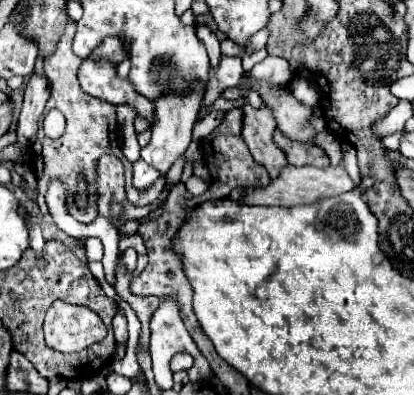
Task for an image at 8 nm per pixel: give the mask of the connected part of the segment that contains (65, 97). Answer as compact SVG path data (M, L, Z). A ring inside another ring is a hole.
M68 19L68 25L64 29L64 35L60 37L60 43L56 45L56 51L52 55L48 55L48 59L44 59L44 73L52 83L52 95L46 103L44 113L48 113L50 109L58 109L64 113L66 117L66 131L62 137L58 139L50 139L46 137L43 131L43 117L40 117L38 128L38 145L42 145L42 161L36 165L36 175L38 175L38 191L46 191L48 185L52 181L62 181L68 189L68 213L78 219L80 223L92 223L98 217L98 195L96 195L96 171L98 171L98 159L106 153L114 153L120 155L120 135L118 135L118 123L116 123L116 105L96 99L92 95L86 95L84 89L80 87L78 81L78 69L82 59L74 55L72 51L72 39L74 39L74 31L76 31L76 23L72 19ZM84 175L90 183L90 201L88 201L88 209L82 213L74 207L72 203L72 195L76 191L76 179Z

